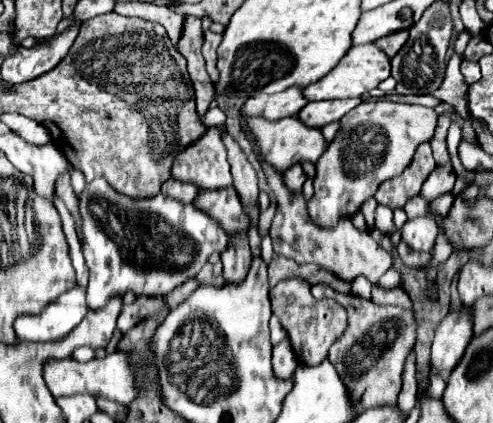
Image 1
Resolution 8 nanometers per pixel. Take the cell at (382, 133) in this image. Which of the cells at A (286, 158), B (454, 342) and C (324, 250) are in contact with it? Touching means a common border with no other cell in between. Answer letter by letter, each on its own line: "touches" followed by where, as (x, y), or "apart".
A: touches (321, 153)
B: apart
C: touches (319, 225)

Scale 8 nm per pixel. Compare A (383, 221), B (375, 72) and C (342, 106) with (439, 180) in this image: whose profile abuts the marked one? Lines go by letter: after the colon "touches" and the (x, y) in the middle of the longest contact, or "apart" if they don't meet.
A: apart
B: apart
C: apart

